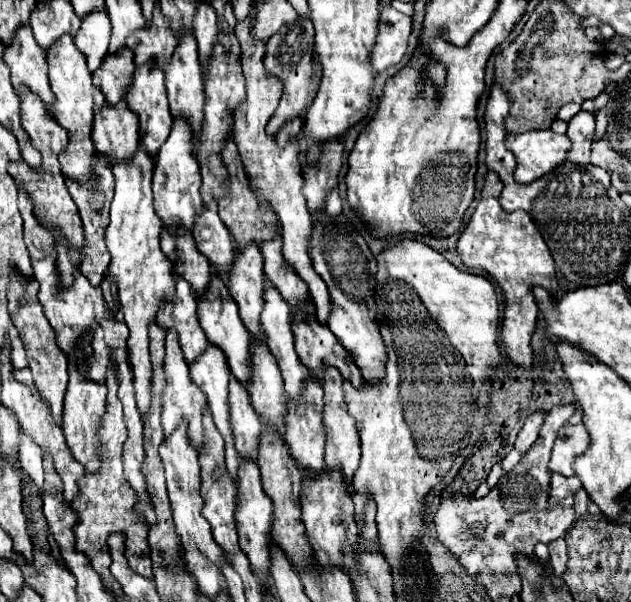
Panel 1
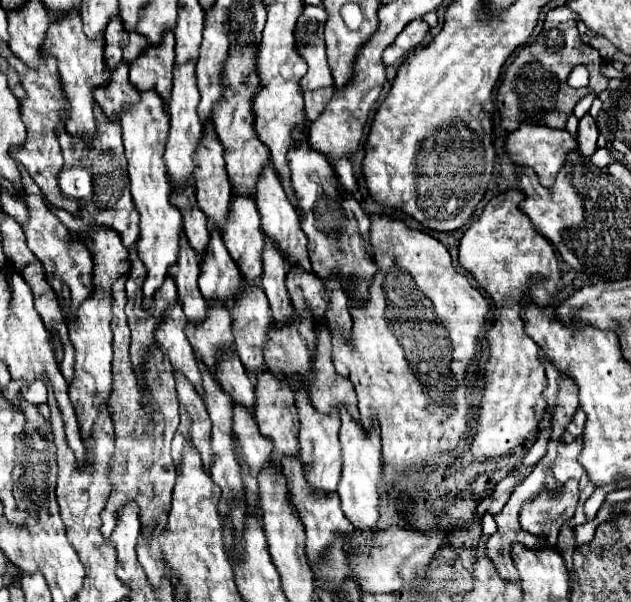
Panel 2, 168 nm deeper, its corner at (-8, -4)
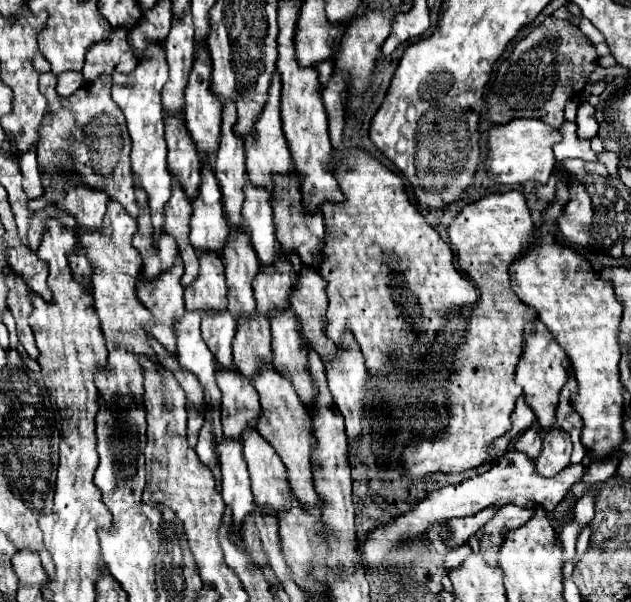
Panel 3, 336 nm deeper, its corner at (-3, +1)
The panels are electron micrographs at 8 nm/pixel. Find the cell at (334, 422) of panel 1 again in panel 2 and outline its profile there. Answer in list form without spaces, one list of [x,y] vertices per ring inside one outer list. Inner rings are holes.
[[[315,331],[315,371],[311,371],[311,387],[309,397],[317,411],[329,413],[331,409],[339,407],[341,403],[349,409],[349,413],[359,421],[357,411],[357,395],[353,383],[343,379],[333,367],[331,359],[331,335],[327,331]]]

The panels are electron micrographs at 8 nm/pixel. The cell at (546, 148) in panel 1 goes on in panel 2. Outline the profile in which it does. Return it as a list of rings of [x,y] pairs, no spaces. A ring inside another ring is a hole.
[[[523,123],[517,131],[509,133],[505,137],[505,151],[511,157],[511,163],[517,167],[531,167],[541,185],[543,187],[551,187],[555,183],[555,175],[557,171],[563,167],[567,153],[577,151],[577,141],[569,131],[559,131],[559,129],[551,129],[547,125],[529,125]]]

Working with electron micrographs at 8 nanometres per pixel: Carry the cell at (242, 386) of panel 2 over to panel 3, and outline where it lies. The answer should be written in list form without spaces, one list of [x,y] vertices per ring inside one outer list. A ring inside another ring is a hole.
[[[224,312],[224,314],[214,314],[214,318],[202,318],[202,338],[222,368],[234,366],[234,360],[232,360],[234,334],[236,334],[236,322],[234,322],[234,318],[230,318],[230,314]]]

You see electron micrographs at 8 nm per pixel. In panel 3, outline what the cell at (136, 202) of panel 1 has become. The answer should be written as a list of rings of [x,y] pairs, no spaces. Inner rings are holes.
[[[150,46],[146,58],[138,62],[130,74],[114,74],[112,78],[112,100],[120,106],[126,116],[128,134],[132,138],[132,176],[134,184],[146,192],[148,206],[154,224],[154,246],[158,246],[164,230],[164,206],[170,200],[172,178],[166,174],[166,140],[164,140],[164,114],[162,114],[162,88],[168,82],[168,66],[162,46]]]

